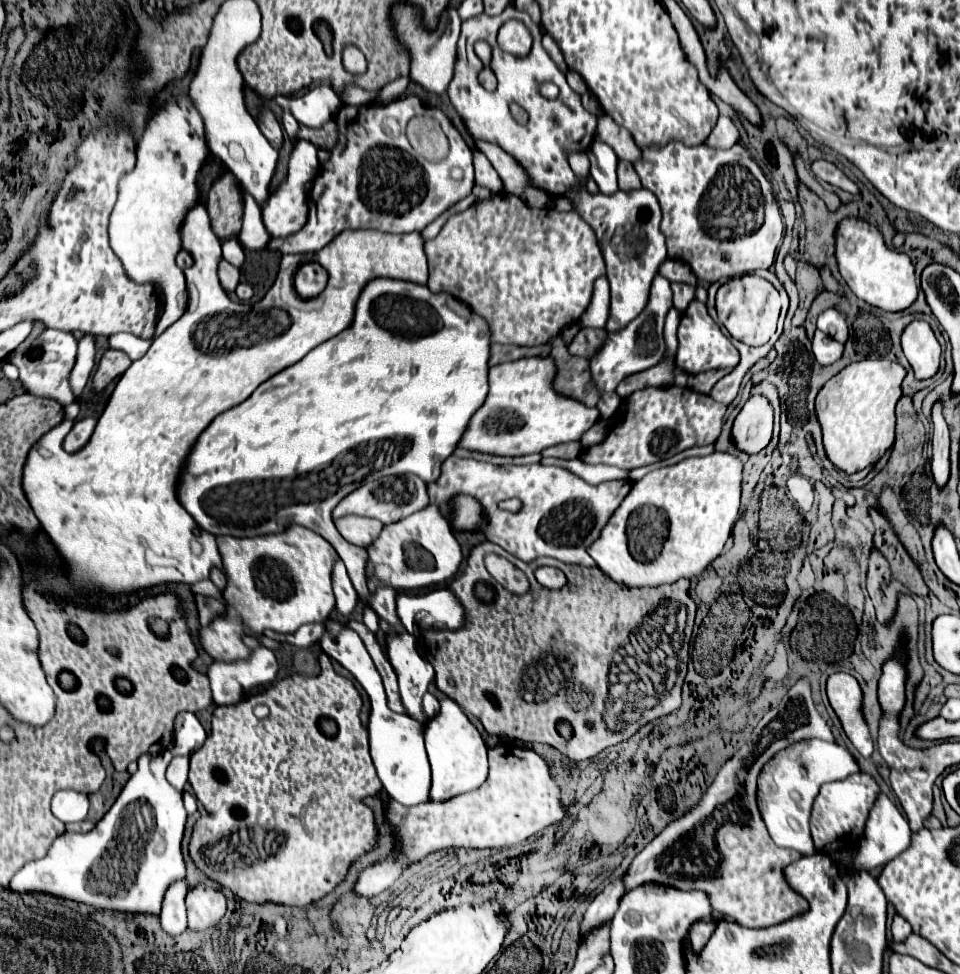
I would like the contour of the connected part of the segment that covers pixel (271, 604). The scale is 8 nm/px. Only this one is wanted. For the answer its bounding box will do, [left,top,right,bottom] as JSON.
[200,525,338,661]

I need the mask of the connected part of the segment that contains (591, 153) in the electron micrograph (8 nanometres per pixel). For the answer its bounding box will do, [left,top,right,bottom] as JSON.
[588,141,618,195]

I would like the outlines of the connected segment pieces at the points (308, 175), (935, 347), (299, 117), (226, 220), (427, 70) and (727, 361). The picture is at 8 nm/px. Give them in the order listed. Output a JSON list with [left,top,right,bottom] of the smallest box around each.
[[260,143,319,237],[902,321,940,381],[273,85,340,129],[208,171,242,239],[394,5,460,93],[674,301,740,375]]

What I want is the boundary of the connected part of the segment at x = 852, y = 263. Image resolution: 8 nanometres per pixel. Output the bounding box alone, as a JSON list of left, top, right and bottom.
[836,219,918,313]

